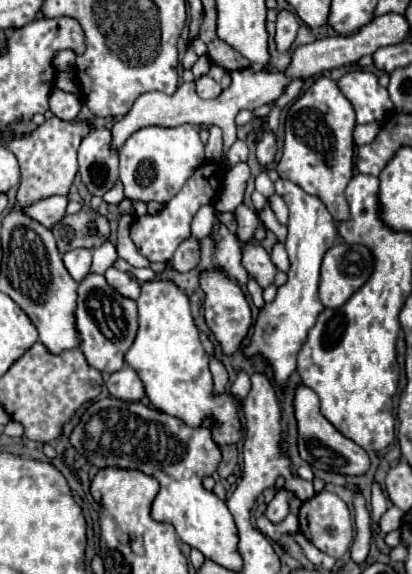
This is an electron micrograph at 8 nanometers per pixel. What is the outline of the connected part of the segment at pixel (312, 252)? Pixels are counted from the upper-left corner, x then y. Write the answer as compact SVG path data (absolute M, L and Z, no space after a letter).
M278 179L276 193L284 199L284 203L290 209L286 251L288 251L292 265L288 271L288 281L282 287L278 287L276 299L260 311L256 329L252 335L252 343L248 347L244 347L244 353L246 355L262 353L274 369L274 379L280 385L284 385L286 379L290 377L290 373L296 369L296 355L308 337L308 331L312 329L312 325L316 323L316 317L324 309L324 305L318 299L320 263L322 263L324 253L336 241L336 221L332 219L330 211L326 209L326 205L322 203L320 197L306 193L302 187L298 187L292 181Z

